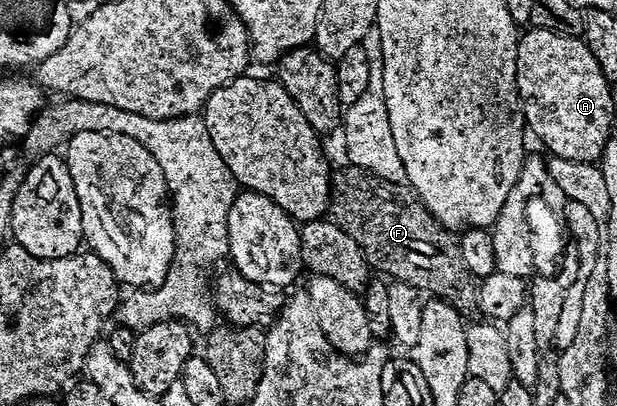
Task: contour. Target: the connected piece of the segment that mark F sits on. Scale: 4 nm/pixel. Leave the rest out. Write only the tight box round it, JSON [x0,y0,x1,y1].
[331,165,485,324]

